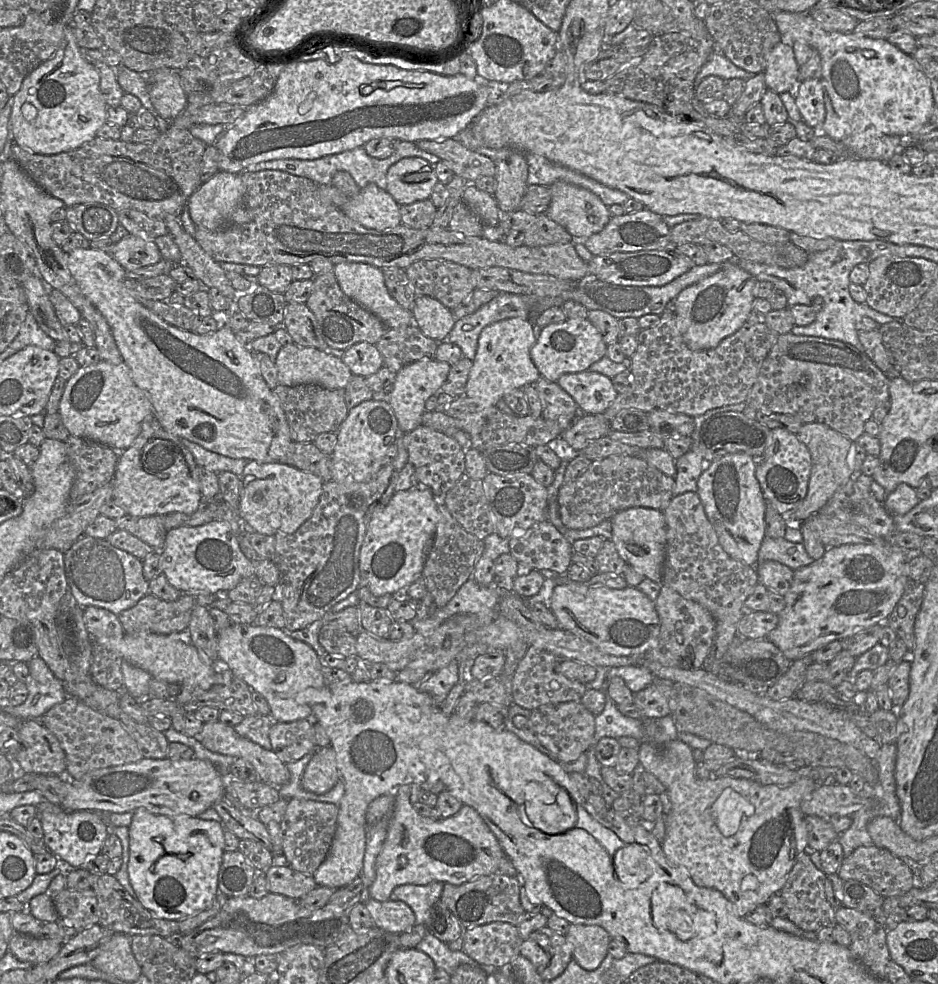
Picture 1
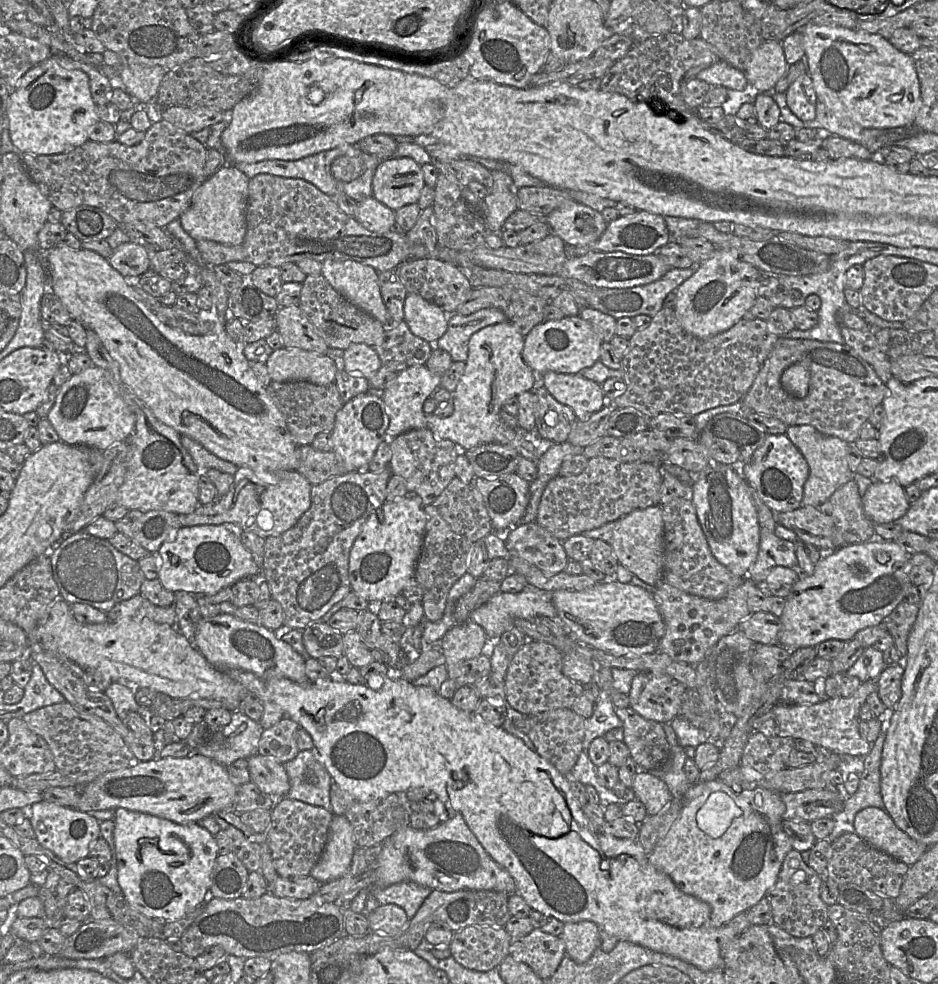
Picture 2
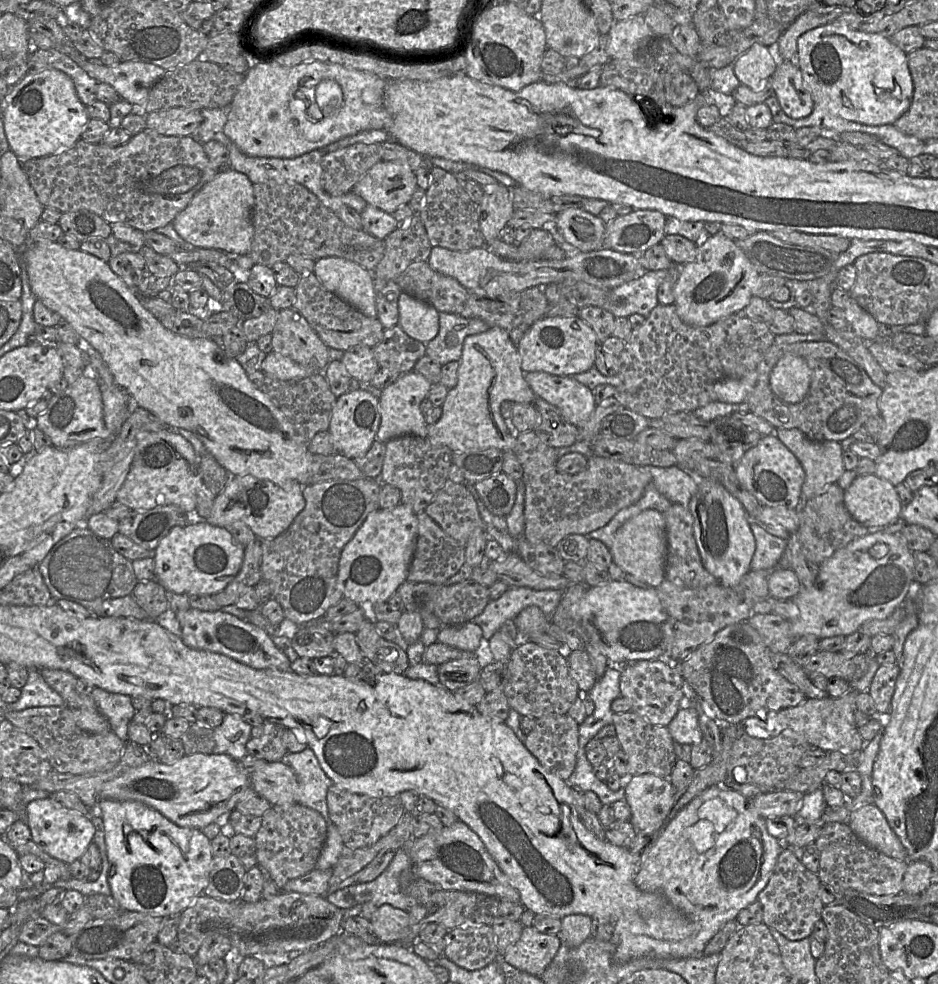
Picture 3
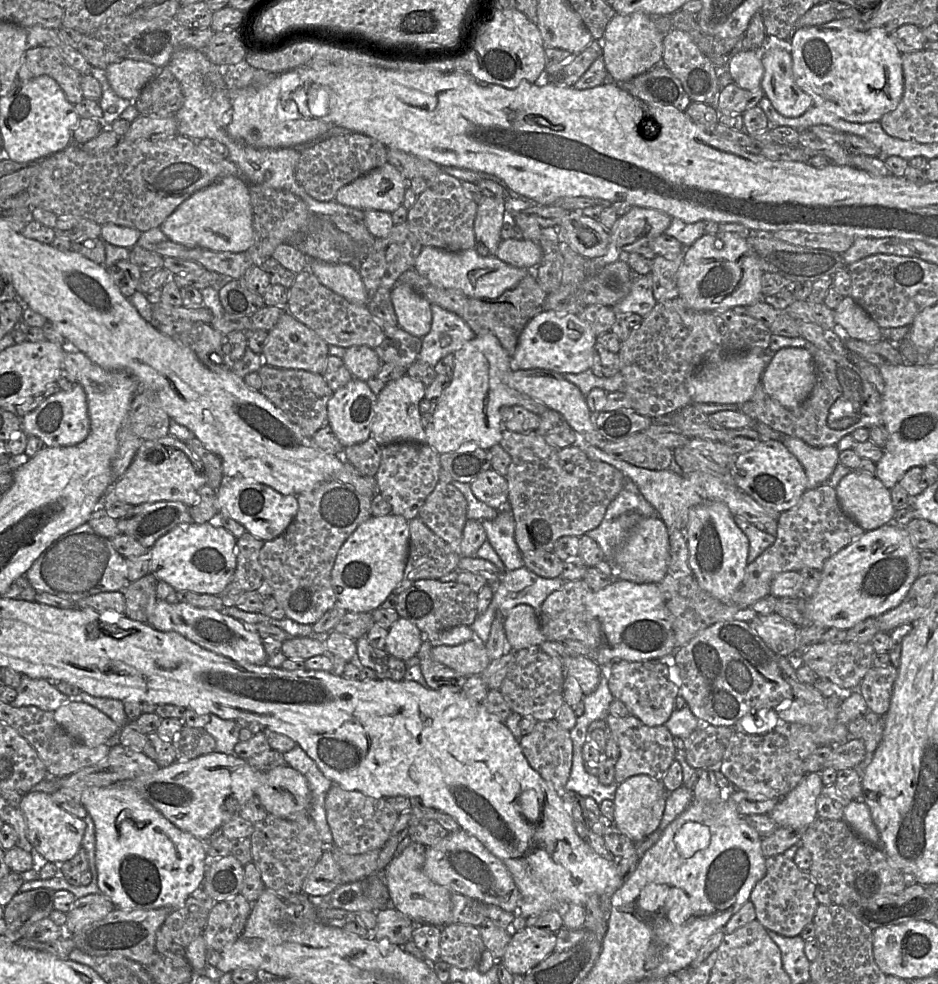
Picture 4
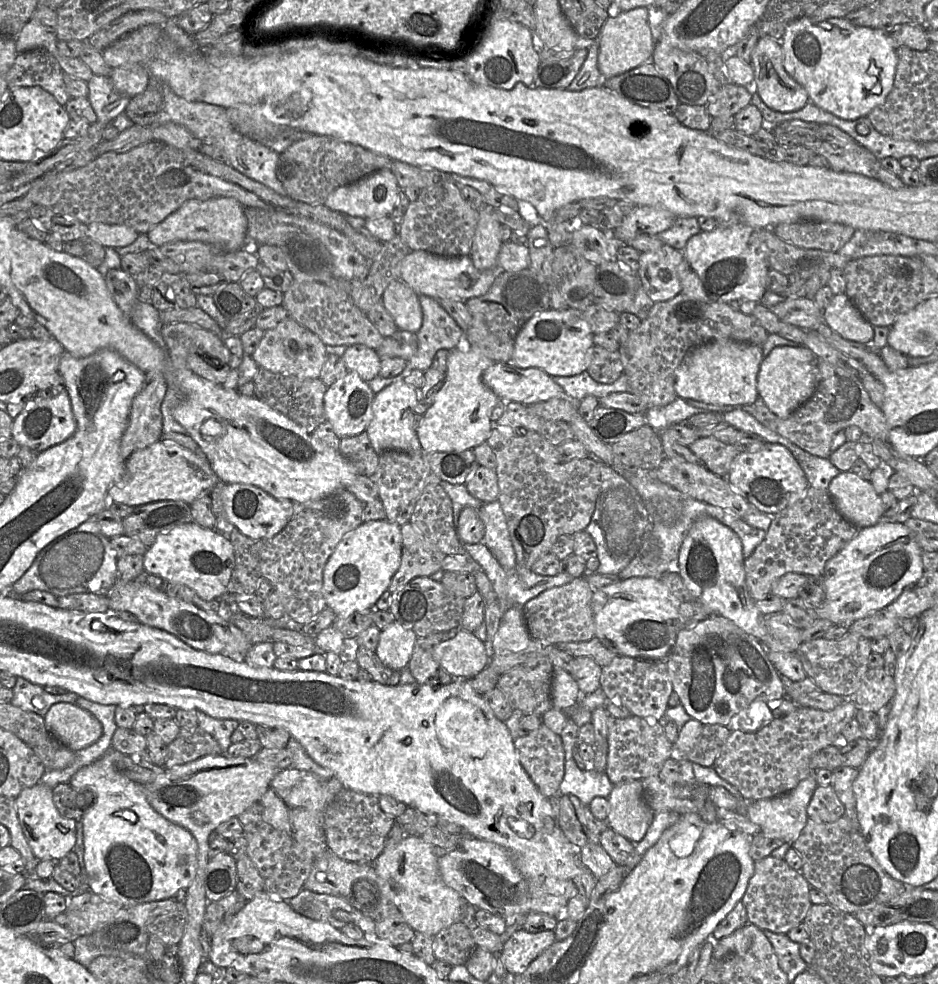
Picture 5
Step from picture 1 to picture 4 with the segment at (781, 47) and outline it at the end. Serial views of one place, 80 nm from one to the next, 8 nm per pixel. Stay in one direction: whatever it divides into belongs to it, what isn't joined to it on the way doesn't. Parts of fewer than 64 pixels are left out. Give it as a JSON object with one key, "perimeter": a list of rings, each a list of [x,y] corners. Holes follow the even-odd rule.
{"perimeter":[[[742,50],[727,63],[733,83],[745,90],[756,90],[764,75],[761,51]]]}

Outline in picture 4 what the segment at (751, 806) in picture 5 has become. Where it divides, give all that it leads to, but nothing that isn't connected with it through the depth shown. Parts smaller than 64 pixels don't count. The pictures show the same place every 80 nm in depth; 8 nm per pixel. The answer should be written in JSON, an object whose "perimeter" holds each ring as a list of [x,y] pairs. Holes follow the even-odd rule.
{"perimeter":[[[820,773],[806,774],[793,790],[779,799],[768,816],[778,827],[804,830],[817,818],[816,800],[822,788]]]}

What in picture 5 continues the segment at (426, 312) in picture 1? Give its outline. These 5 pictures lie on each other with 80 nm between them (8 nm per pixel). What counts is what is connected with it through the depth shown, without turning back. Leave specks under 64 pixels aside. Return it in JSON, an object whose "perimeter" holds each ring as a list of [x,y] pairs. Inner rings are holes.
{"perimeter":[[[401,280],[389,283],[382,302],[399,330],[417,333],[422,326],[423,312],[419,295]]]}

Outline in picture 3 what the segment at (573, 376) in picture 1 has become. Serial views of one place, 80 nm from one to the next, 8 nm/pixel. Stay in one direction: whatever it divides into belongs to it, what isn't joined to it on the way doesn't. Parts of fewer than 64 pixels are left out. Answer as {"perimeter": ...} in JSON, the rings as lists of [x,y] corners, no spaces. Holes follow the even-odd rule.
{"perimeter":[[[543,371],[526,372],[525,380],[534,392],[557,407],[568,422],[583,426],[595,410],[592,389],[571,376],[559,376]]]}

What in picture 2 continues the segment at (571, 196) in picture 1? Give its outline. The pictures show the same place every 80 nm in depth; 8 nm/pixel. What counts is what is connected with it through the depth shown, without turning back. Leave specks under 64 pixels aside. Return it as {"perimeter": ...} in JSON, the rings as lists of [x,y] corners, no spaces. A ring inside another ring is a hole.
{"perimeter":[[[574,200],[566,201],[549,213],[547,223],[565,244],[576,247],[594,243],[607,226],[601,212]]]}

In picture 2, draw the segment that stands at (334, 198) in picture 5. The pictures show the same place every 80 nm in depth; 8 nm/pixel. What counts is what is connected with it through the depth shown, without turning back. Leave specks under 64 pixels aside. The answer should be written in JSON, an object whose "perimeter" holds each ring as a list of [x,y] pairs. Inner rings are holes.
{"perimeter":[[[410,157],[381,160],[372,181],[372,196],[397,210],[417,203],[425,186],[421,165]]]}

